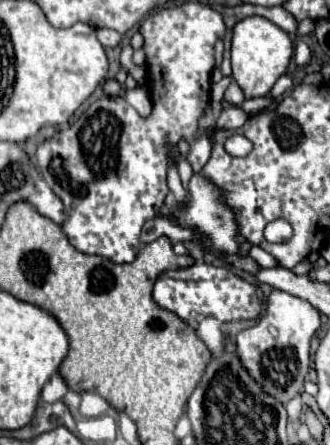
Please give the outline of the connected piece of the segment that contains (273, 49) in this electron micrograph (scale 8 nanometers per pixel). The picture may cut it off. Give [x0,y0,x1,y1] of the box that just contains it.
[231,17,293,99]

